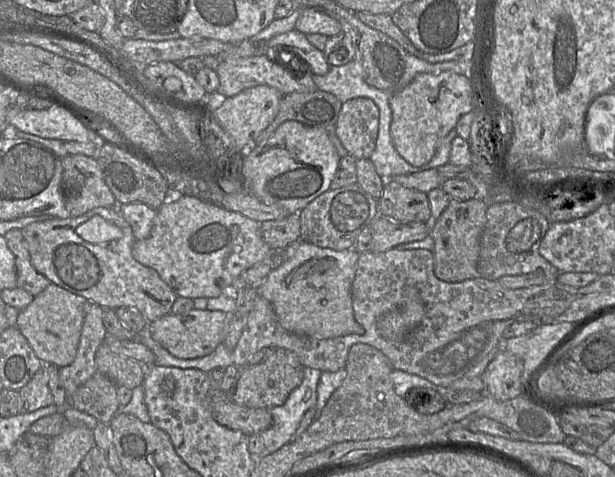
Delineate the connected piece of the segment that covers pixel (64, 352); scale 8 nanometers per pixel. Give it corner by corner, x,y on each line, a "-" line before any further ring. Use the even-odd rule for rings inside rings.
50,283
43,292
34,297
26,308
19,312
16,327
44,365
52,364
62,368
74,361
84,322
86,301
88,300
85,297

